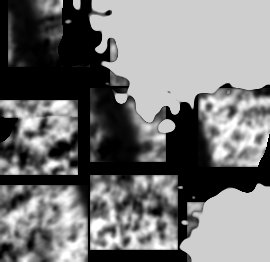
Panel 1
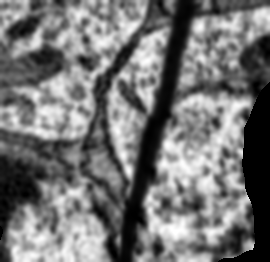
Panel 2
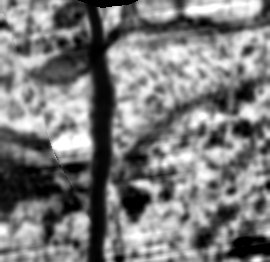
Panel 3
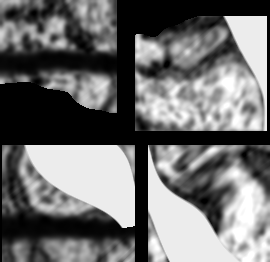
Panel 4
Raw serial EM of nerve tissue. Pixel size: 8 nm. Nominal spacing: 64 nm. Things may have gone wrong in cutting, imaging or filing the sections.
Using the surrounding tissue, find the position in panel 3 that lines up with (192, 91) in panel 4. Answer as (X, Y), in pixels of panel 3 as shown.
(164, 41)

